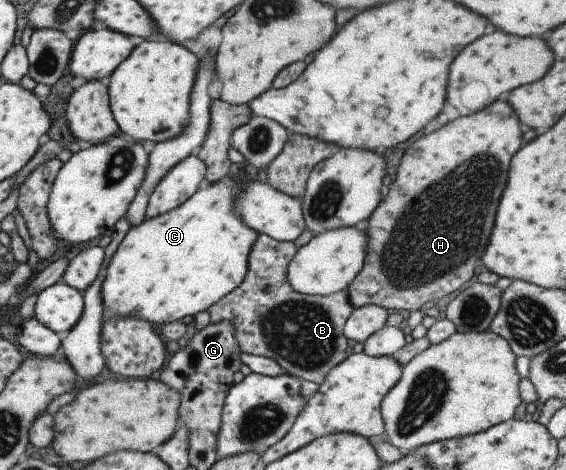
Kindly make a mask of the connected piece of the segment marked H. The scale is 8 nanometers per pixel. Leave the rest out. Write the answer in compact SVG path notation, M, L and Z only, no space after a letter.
M505 97L468 116L460 116L416 138L400 158L396 176L365 228L370 236L367 262L348 288L355 308L378 305L391 310L418 310L430 300L460 290L474 274L474 266L492 230L494 210L504 188L510 156L520 148L520 122Z

